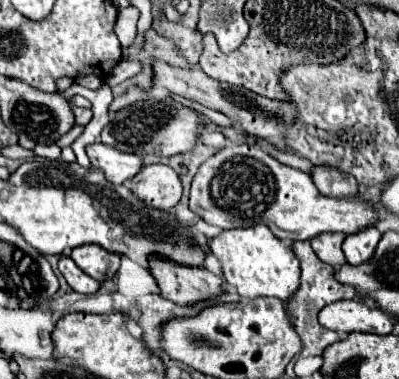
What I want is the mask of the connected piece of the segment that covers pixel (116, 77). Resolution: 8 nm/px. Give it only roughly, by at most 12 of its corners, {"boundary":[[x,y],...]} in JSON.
{"boundary":[[120,60],[108,76],[108,86],[136,76],[140,62]]}

